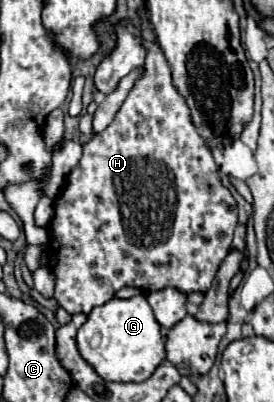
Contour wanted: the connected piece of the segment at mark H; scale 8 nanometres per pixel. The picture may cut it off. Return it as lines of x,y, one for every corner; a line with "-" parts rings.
143,41
145,49
147,49
147,61
143,65
143,77
135,83
135,87
131,89
131,93
127,95
125,103
121,105
121,109
117,111
113,123
101,131
101,133
93,133
93,137
89,141
83,143
83,157
77,163
77,167
67,175
63,189
59,191
59,195
53,201
53,219
47,227
49,231
49,245
47,245
47,261
51,265
51,271
55,275
55,299
57,303
71,315
75,313
89,313
95,305
103,305
103,301
109,301
121,287
131,285
131,287
139,287
145,293
151,293
151,289
163,289
163,285
175,285
177,289
183,289
185,293
191,291
207,291
211,287
211,281
223,261
223,257
227,257
229,249
231,249
231,239
233,239
233,231
237,227
237,207
235,207
235,199
229,193
229,189
223,187
219,173
217,173
217,165
215,159
211,155
211,149
207,147
205,139
197,133
197,127
191,121
191,111
187,107
187,103
183,101
183,97
179,95
173,77
171,77
171,69
161,53
161,49
155,43

